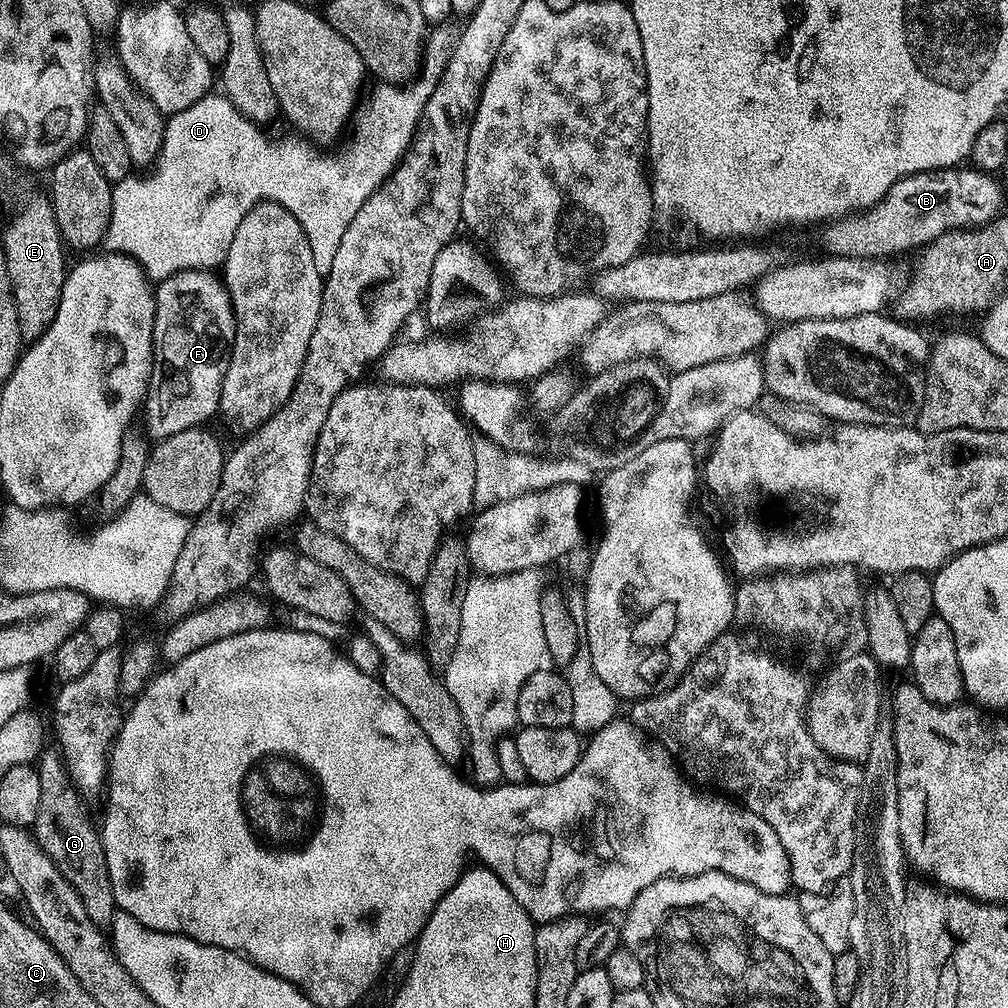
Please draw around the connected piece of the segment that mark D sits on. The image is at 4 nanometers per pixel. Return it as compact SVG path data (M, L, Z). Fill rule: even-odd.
M433 81L414 83L407 86L377 83L377 88L359 101L350 128L352 137L337 152L323 152L323 147L300 134L267 136L261 125L242 115L224 94L203 96L194 102L194 106L186 106L186 110L167 117L162 150L156 157L156 163L145 171L148 172L145 176L133 174L115 181L110 226L102 241L103 247L108 247L105 249L109 253L119 254L139 264L152 282L186 270L216 270L228 256L230 242L234 242L238 226L242 226L251 212L267 202L285 208L300 223L310 242L310 254L314 254L314 266L318 266L322 274L327 274L334 262L334 253L342 242L342 234L346 234L346 228L354 222L358 210L362 210L384 187L412 147L424 104L434 87Z

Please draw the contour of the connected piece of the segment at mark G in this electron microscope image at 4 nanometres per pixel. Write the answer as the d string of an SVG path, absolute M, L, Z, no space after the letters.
M59 751L41 752L38 763L35 765L38 782L42 782L42 798L38 805L38 818L30 826L30 831L36 841L42 846L54 866L78 890L86 912L94 922L103 925L111 921L116 908L114 890L110 886L110 874L106 864L106 854L100 841L100 829L97 821L92 821L88 808L84 805L85 793L72 780L71 773Z

